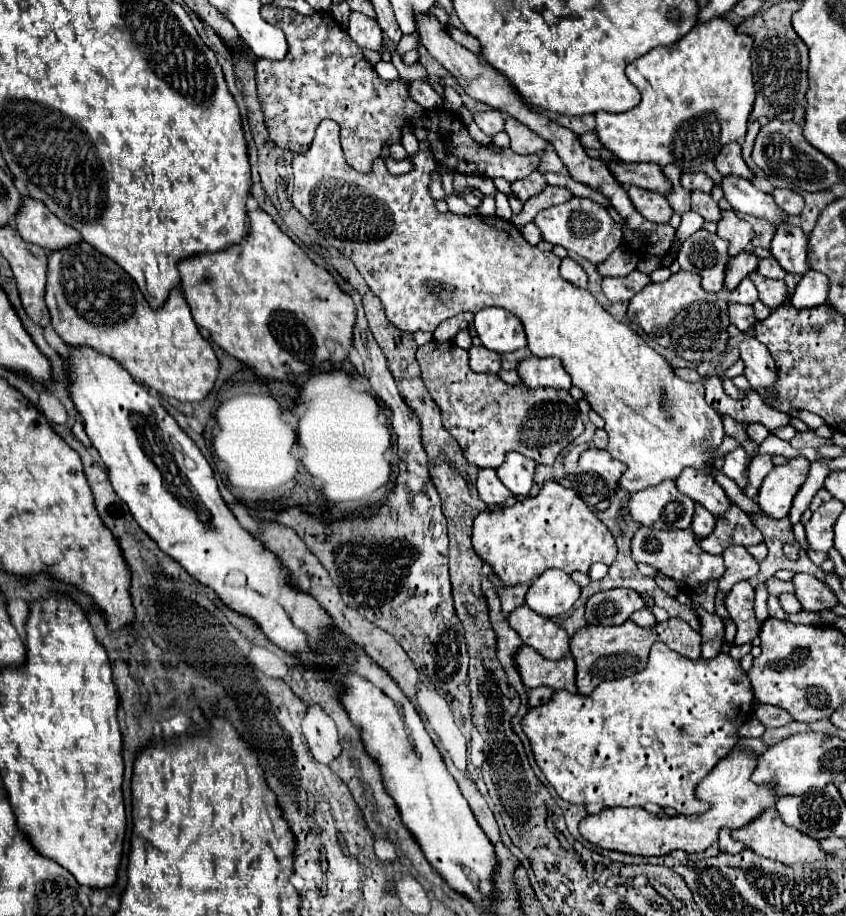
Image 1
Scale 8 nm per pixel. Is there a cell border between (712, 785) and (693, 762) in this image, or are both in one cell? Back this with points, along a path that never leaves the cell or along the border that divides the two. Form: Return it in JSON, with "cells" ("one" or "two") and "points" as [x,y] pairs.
{"cells":"two","points":[[678,813],[693,815],[708,810],[707,803],[696,799],[694,795],[695,788],[725,756],[728,756],[733,751]]}

